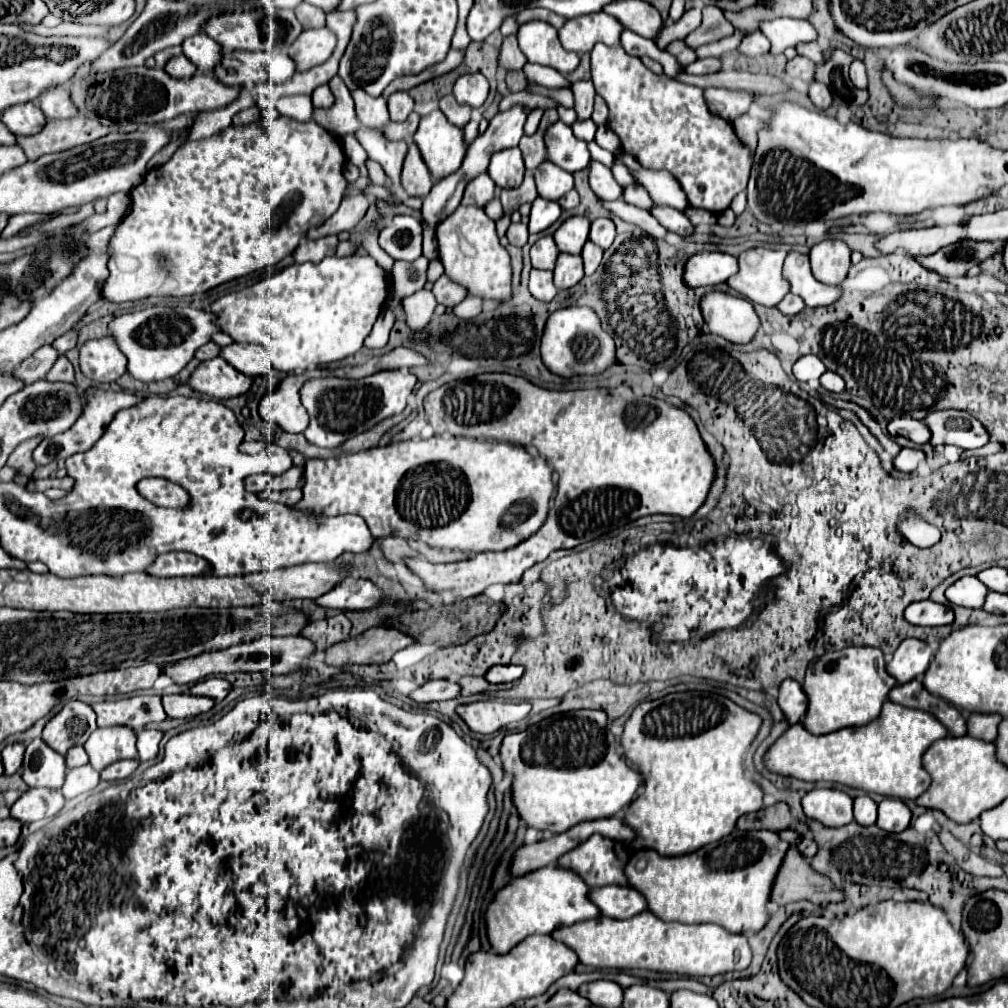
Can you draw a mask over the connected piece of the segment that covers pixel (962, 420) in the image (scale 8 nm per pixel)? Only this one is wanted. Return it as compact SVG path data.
M939 410L925 418L925 424L933 430L931 446L955 444L963 450L983 448L991 442L987 428L963 410Z

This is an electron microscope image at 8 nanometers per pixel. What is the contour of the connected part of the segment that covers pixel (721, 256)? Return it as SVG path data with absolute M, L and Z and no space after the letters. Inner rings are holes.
M701 252L685 264L685 282L689 286L715 286L727 282L739 270L735 256L725 252Z

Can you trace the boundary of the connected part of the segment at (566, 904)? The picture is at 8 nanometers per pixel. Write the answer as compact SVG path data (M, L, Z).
M545 866L545 870L535 870L533 874L511 880L497 892L487 908L487 934L491 946L499 954L507 954L531 934L551 934L561 926L601 916L601 910L591 902L589 892L591 888L575 870L561 866Z

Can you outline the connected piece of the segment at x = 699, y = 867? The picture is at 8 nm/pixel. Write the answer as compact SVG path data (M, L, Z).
M733 830L715 844L693 854L661 856L655 850L637 850L627 864L629 882L647 898L649 910L667 922L721 924L733 932L759 932L769 920L771 892L783 866L789 842L771 830Z

